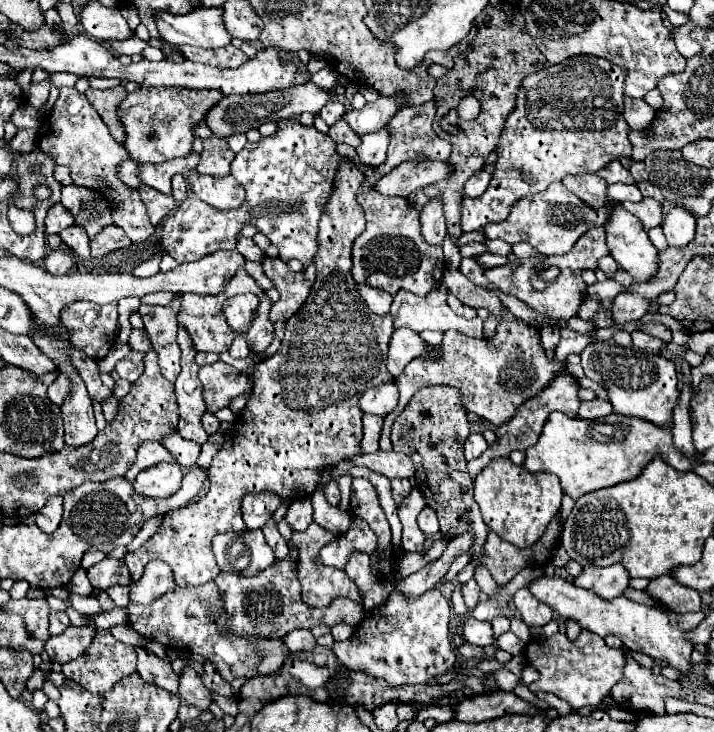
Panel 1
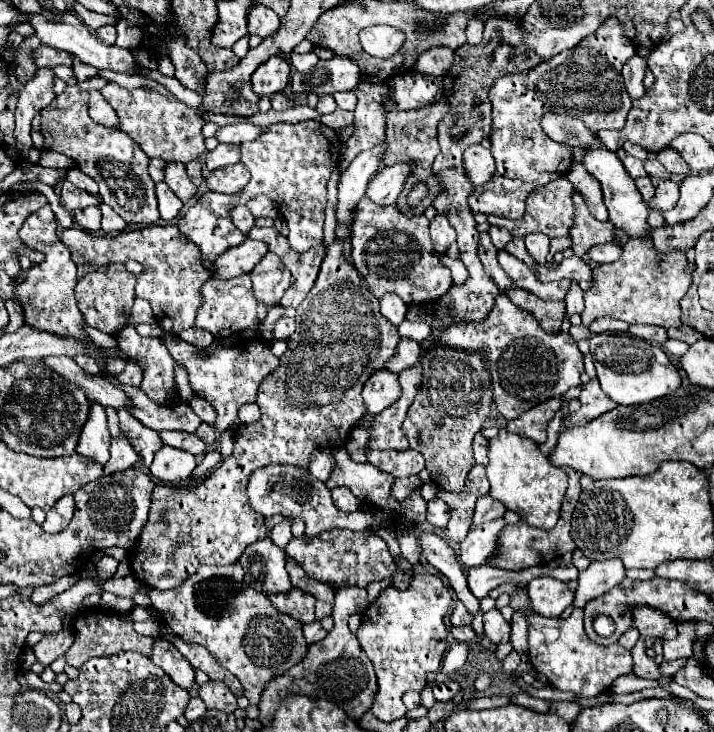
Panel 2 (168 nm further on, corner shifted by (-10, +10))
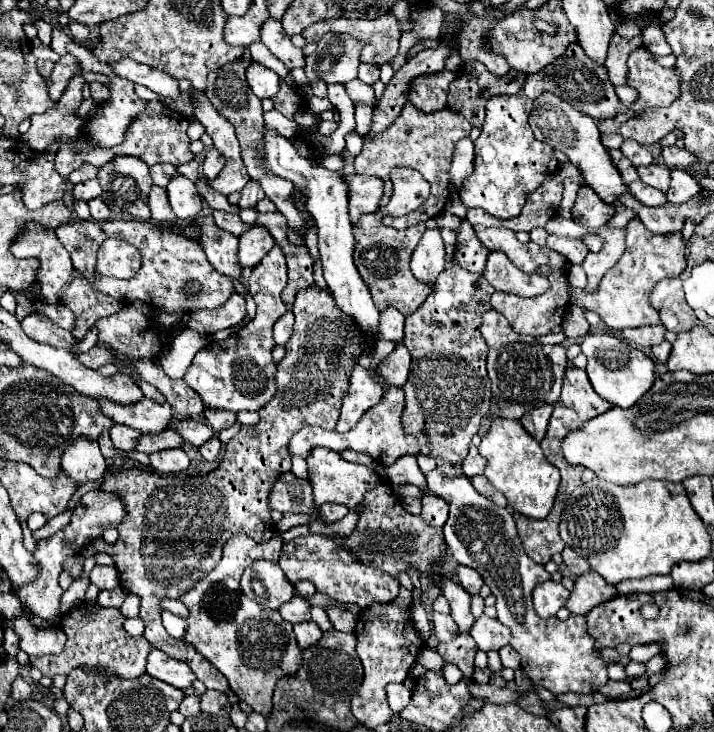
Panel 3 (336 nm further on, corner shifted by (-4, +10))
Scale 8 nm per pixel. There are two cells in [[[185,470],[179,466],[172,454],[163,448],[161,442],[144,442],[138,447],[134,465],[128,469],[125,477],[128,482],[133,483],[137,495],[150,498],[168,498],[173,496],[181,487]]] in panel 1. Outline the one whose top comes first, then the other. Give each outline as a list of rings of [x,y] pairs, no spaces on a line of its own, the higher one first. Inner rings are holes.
[[[144,442],[138,447],[134,465],[128,469],[125,477],[128,482],[134,483],[139,472],[143,472],[151,466],[164,462],[175,462],[172,454],[163,448],[161,442]]]
[[[164,462],[139,472],[133,488],[137,495],[168,498],[181,487],[185,470],[175,462]]]

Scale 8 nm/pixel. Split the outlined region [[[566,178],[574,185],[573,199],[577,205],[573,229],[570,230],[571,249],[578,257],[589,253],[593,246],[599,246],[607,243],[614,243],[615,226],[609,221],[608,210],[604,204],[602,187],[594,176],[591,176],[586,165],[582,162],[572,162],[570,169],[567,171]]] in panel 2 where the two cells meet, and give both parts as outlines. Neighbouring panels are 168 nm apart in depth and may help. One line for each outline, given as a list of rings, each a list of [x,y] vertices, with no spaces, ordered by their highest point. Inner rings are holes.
[[[572,162],[566,178],[572,182],[575,191],[579,192],[585,206],[596,220],[609,221],[608,210],[604,204],[602,187],[594,176],[591,176],[582,162]]]
[[[574,192],[573,199],[577,205],[577,213],[573,229],[570,230],[572,252],[581,257],[589,253],[593,246],[614,243],[615,226],[611,225],[610,221],[596,220],[585,206],[579,192]]]

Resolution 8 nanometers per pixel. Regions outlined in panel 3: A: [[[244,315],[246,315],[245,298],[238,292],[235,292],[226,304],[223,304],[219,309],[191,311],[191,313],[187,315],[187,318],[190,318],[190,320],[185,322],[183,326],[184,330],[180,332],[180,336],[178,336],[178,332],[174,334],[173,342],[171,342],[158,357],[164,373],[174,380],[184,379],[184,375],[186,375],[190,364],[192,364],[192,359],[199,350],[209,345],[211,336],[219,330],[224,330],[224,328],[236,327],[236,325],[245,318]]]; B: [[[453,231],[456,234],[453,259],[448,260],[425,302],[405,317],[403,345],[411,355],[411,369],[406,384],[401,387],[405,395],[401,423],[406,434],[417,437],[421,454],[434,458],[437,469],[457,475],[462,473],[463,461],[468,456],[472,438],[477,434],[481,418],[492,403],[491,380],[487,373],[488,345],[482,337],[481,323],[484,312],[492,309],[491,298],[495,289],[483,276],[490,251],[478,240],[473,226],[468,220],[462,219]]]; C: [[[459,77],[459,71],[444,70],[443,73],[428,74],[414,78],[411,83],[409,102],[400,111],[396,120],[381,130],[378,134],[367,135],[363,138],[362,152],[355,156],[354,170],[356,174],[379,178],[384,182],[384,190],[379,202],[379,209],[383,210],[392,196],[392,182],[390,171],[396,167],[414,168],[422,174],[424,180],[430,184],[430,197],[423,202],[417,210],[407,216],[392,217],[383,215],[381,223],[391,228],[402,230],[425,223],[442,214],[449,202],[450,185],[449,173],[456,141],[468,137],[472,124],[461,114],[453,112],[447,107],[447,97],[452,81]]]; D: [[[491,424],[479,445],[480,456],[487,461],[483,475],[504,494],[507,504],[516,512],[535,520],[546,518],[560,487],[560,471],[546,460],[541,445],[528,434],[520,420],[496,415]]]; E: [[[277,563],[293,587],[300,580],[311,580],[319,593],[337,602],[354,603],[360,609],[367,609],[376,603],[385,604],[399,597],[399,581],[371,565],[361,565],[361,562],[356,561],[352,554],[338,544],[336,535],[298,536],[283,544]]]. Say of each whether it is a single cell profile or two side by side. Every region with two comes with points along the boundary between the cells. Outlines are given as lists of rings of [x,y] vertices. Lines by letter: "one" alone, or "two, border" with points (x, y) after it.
A: two, border (184, 325), (195, 328), (210, 336)
B: two, border (452, 260), (469, 272), (482, 274)
C: two, border (409, 102), (426, 112), (446, 107)
D: one
E: one

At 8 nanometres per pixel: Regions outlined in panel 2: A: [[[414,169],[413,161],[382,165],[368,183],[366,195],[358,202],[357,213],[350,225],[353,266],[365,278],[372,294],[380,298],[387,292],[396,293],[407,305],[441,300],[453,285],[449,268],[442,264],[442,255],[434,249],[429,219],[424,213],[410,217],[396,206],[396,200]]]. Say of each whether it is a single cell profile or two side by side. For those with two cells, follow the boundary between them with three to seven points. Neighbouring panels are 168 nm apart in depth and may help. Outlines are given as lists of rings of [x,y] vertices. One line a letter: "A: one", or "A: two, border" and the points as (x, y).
A: two, border (366, 195), (381, 205), (395, 204)

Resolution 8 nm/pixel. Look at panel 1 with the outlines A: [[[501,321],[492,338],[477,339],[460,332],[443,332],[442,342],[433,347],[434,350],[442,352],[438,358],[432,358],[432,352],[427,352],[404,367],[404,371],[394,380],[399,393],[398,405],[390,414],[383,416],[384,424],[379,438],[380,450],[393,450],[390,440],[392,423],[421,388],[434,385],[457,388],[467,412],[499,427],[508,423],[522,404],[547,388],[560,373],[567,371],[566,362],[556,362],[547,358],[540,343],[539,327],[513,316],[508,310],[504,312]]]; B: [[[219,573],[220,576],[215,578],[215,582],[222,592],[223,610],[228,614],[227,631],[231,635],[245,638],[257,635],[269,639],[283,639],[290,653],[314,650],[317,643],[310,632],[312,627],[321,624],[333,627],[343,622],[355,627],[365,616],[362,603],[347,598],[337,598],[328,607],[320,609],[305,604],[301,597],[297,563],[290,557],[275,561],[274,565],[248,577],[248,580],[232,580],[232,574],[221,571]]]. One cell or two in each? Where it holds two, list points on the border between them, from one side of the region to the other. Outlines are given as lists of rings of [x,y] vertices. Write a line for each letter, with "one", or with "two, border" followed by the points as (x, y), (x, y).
A: one
B: two, border (309, 629), (292, 629), (282, 638)

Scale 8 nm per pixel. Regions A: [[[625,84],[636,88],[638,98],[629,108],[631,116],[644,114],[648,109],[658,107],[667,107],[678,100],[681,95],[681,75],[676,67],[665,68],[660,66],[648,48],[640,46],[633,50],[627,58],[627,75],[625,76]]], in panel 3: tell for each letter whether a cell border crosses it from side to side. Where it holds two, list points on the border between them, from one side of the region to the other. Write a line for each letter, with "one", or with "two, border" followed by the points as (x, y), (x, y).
A: one

